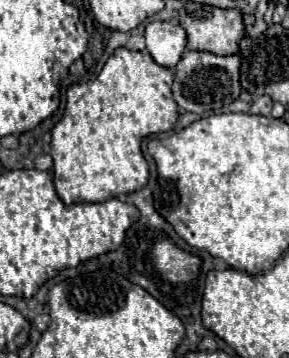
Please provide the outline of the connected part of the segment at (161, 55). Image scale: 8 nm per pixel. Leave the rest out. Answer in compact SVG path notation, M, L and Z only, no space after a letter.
M149 22L145 42L151 58L165 68L175 68L185 52L187 34L177 22Z

